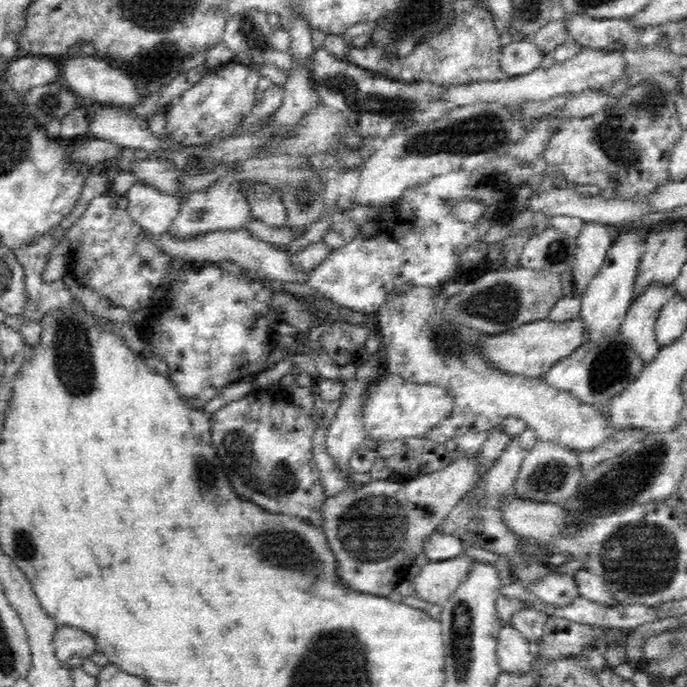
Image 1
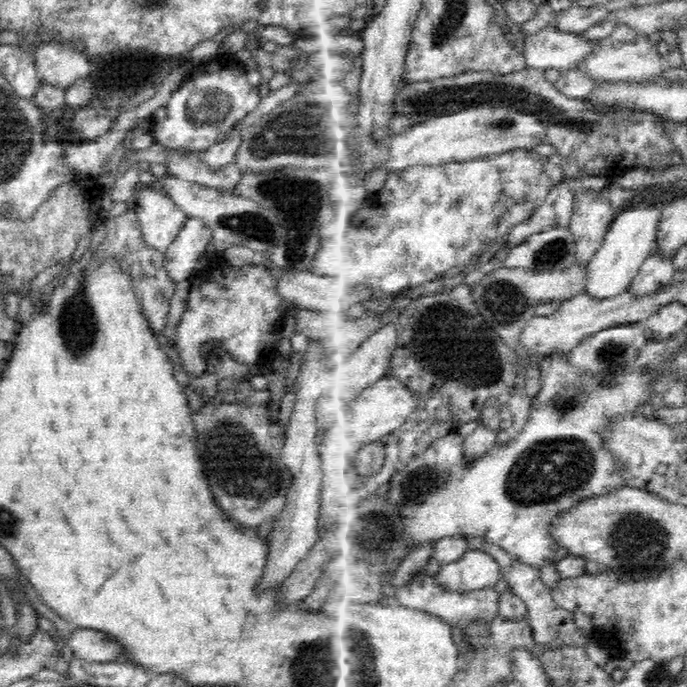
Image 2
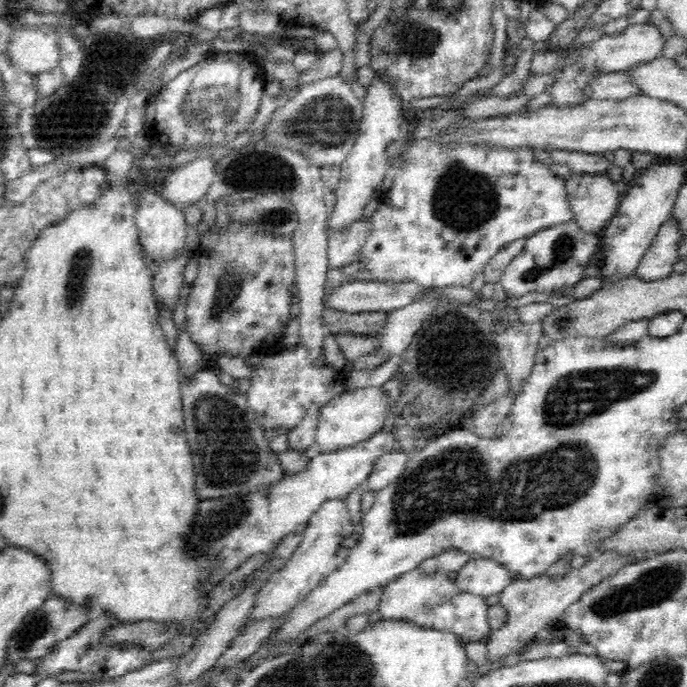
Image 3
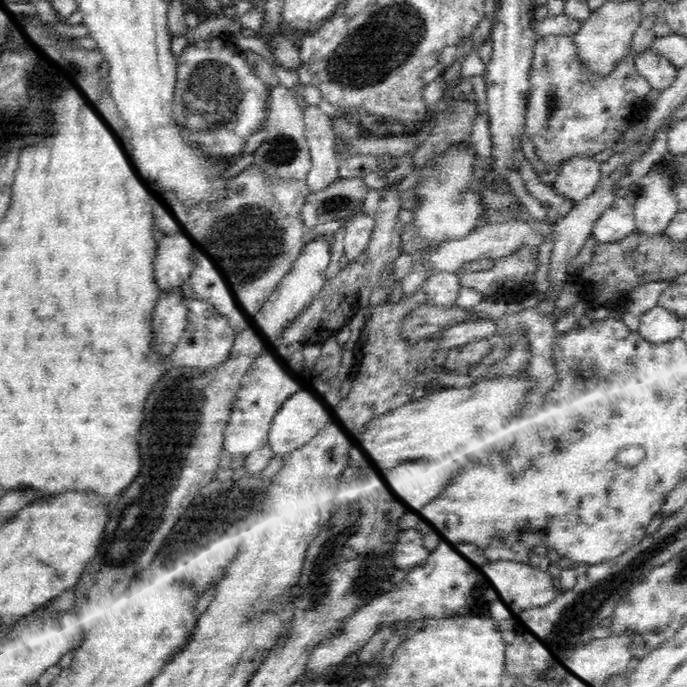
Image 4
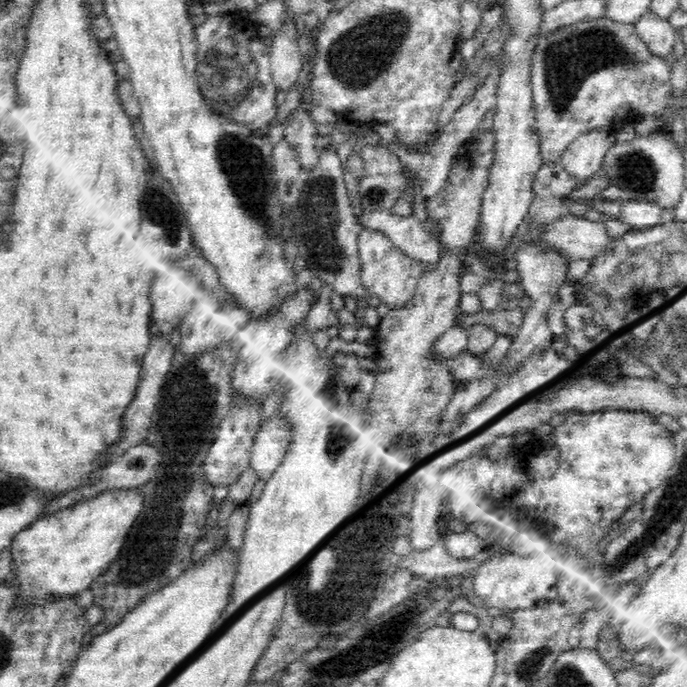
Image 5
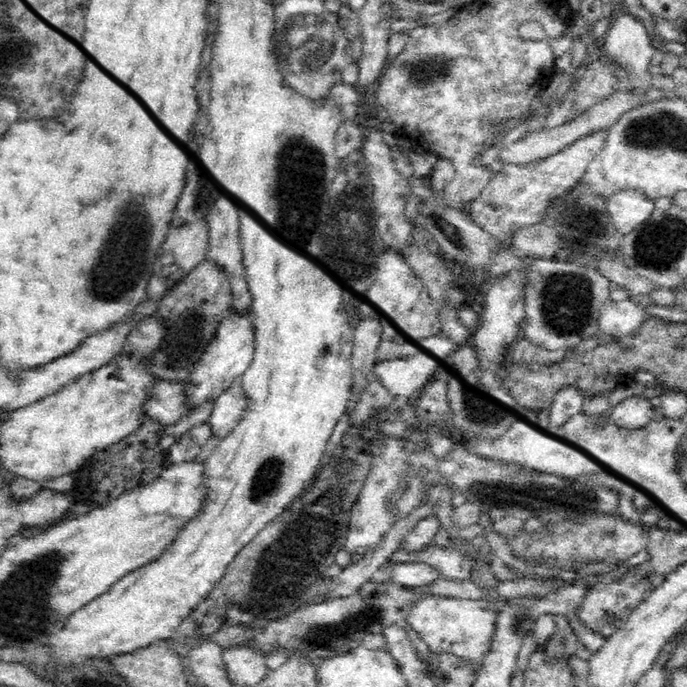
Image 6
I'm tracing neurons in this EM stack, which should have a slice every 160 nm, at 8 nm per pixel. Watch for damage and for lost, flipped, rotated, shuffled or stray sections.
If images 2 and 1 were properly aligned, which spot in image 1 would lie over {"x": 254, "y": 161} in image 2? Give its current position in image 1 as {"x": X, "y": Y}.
{"x": 262, "y": 158}

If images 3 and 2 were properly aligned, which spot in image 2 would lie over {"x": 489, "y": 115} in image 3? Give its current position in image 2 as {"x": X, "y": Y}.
{"x": 489, "y": 110}

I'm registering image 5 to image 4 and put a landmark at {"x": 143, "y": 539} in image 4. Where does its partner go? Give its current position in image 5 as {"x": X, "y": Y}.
{"x": 152, "y": 559}

